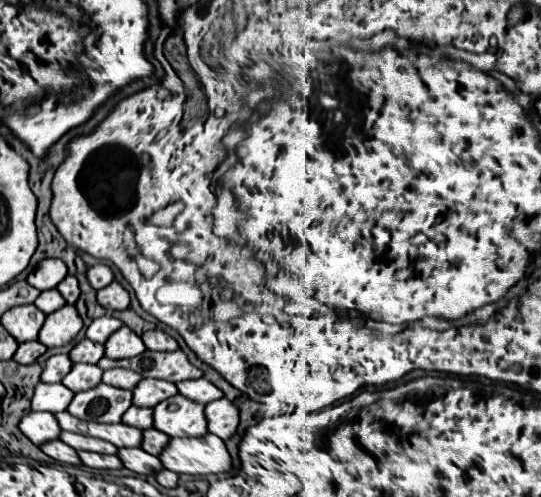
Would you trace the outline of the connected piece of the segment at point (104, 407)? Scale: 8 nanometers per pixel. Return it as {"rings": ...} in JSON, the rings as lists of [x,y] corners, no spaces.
{"rings":[[[100,383],[88,391],[74,395],[68,405],[68,413],[96,423],[120,423],[122,415],[132,405],[132,391],[116,389],[106,383]]]}

